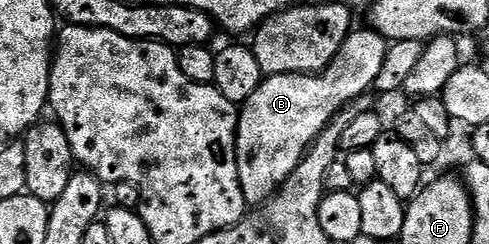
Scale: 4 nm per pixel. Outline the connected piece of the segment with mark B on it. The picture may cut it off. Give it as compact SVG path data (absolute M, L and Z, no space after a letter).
M370 29L352 30L337 57L317 75L268 75L239 114L235 152L238 179L250 208L263 206L283 186L332 119L374 88L385 65L388 42Z

